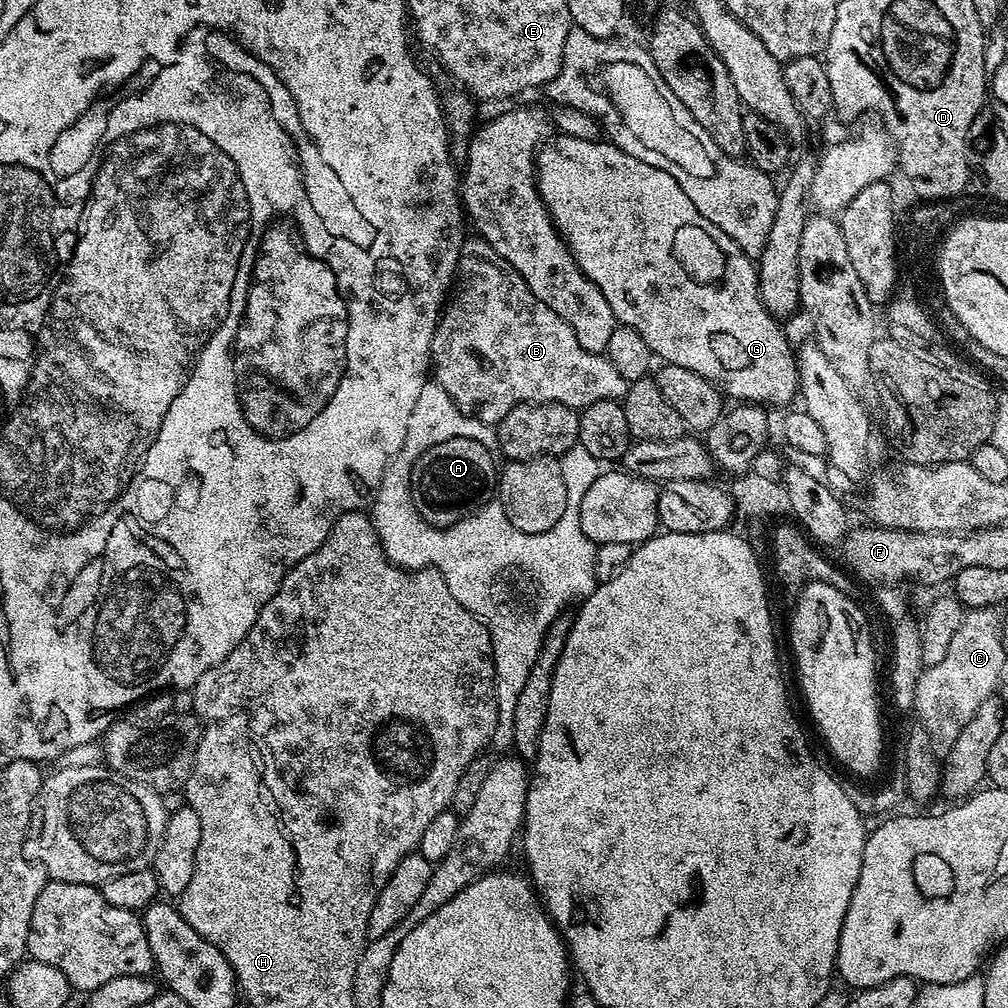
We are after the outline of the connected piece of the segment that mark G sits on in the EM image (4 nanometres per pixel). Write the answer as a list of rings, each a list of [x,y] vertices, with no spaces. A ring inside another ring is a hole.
[[[554,136],[545,139],[536,153],[536,189],[540,191],[544,205],[548,207],[548,217],[568,245],[582,274],[586,274],[586,278],[590,278],[590,282],[594,282],[594,286],[602,290],[602,298],[610,302],[610,310],[614,310],[617,321],[623,327],[638,330],[653,357],[659,358],[665,364],[686,367],[694,374],[700,374],[702,378],[716,385],[725,397],[733,396],[733,401],[761,406],[788,404],[792,399],[795,401],[800,383],[794,344],[788,341],[787,334],[780,329],[781,321],[769,314],[766,306],[760,301],[757,265],[753,257],[747,256],[742,246],[738,246],[738,242],[730,238],[730,234],[718,230],[718,226],[714,226],[710,218],[702,218],[702,214],[698,214],[698,209],[694,207],[694,202],[686,198],[682,186],[678,186],[678,182],[674,182],[674,178],[670,178],[666,170],[658,170],[658,166],[646,166],[646,162],[638,162],[638,158],[626,154],[616,144],[605,142],[603,139],[583,140],[580,136]]]

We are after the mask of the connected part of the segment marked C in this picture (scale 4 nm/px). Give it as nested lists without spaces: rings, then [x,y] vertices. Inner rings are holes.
[[[970,608],[962,618],[962,626],[954,634],[946,658],[935,666],[924,668],[912,695],[919,727],[930,734],[937,753],[947,754],[962,734],[962,726],[974,718],[974,710],[993,695],[1004,672],[1004,644],[1000,641],[1000,616],[996,608]]]

